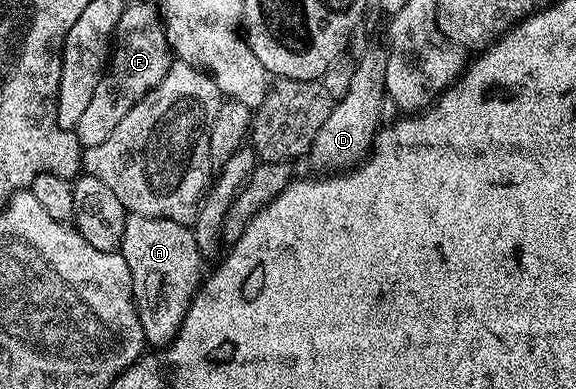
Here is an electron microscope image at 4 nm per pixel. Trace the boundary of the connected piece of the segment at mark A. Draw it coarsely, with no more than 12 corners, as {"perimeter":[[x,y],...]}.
{"perimeter":[[129,214],[144,341],[163,348],[200,289],[202,255],[183,222]]}

